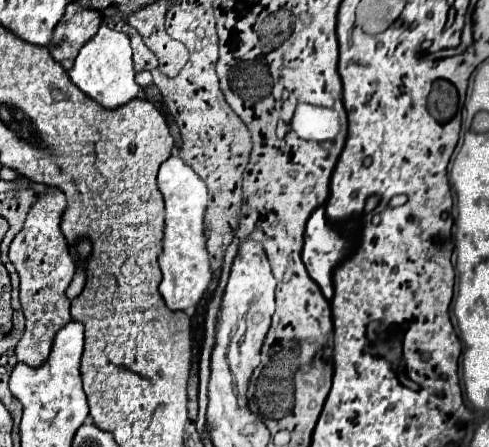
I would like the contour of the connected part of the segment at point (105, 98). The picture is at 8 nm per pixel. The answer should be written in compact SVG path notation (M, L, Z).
M101 25L93 39L89 39L69 71L71 81L91 99L95 99L105 109L117 109L129 101L133 101L139 93L139 85L135 83L135 69L131 59L131 45L129 37L125 33L119 33L115 29L109 29L107 25Z

